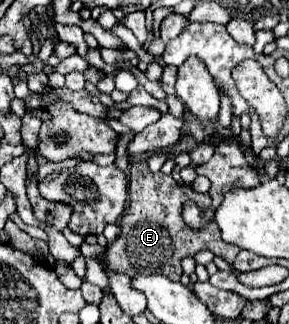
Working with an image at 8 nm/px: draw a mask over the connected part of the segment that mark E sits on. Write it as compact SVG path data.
M139 157L129 167L129 205L121 217L121 233L115 243L107 249L107 269L119 269L129 277L135 275L165 275L171 281L179 281L183 275L181 261L185 257L193 257L195 253L207 249L217 257L223 257L227 263L235 261L241 249L235 245L227 245L219 237L219 227L211 221L205 223L201 229L191 229L185 225L181 217L181 209L185 201L201 201L209 199L207 193L195 193L191 187L179 187L171 175L165 173L151 173L147 167L147 157Z

